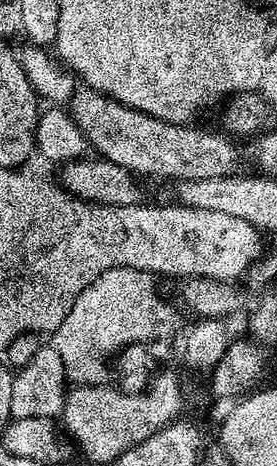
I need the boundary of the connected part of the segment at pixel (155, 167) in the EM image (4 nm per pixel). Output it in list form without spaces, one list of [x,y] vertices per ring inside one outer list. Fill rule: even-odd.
[[[42,46],[25,47],[19,51],[19,60],[36,95],[40,100],[47,102],[48,99],[51,105],[67,105],[63,103],[71,99],[69,114],[81,129],[89,147],[95,150],[92,152],[96,156],[108,159],[114,165],[123,166],[136,177],[148,175],[151,179],[180,181],[215,178],[234,175],[240,170],[238,167],[243,155],[234,138],[226,134],[217,135],[213,131],[202,131],[196,125],[166,123],[137,109],[121,105],[116,99],[110,99],[91,87],[77,86],[76,76],[50,50]]]

